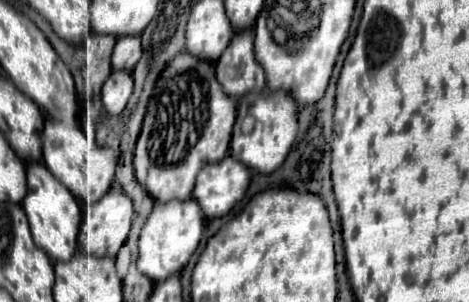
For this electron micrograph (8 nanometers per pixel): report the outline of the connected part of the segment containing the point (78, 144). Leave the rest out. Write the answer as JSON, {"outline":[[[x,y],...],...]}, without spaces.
{"outline":[[[46,117],[42,127],[42,161],[52,171],[52,175],[84,203],[98,201],[114,181],[114,151],[110,151],[110,147],[100,147],[92,131],[86,133],[78,125],[58,123],[50,117]]]}

